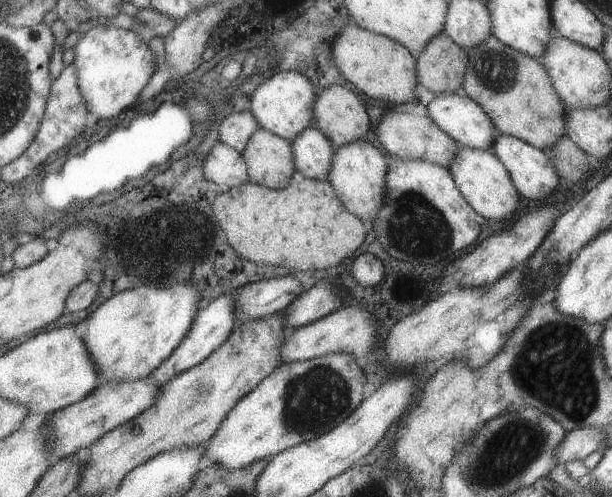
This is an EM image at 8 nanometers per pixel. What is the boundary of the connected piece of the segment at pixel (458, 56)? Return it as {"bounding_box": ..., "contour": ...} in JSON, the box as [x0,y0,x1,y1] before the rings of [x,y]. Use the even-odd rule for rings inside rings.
{"bounding_box":[415,33,468,95],"contour":[[[440,33],[432,37],[415,60],[417,83],[422,87],[435,95],[462,91],[468,58],[465,50],[446,34]]]}

